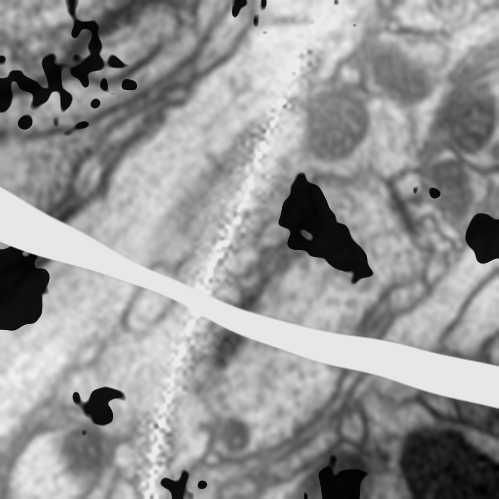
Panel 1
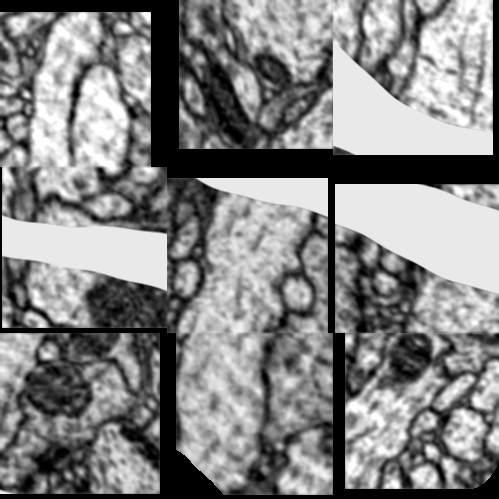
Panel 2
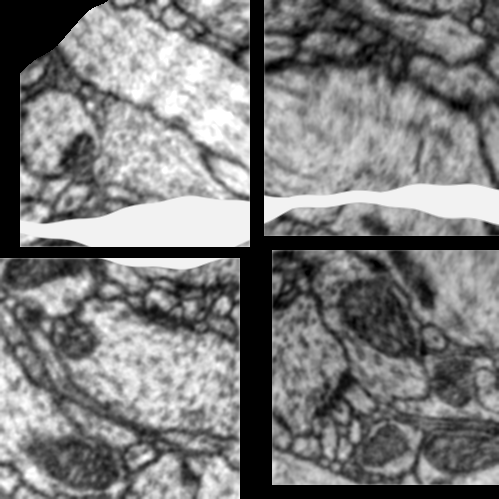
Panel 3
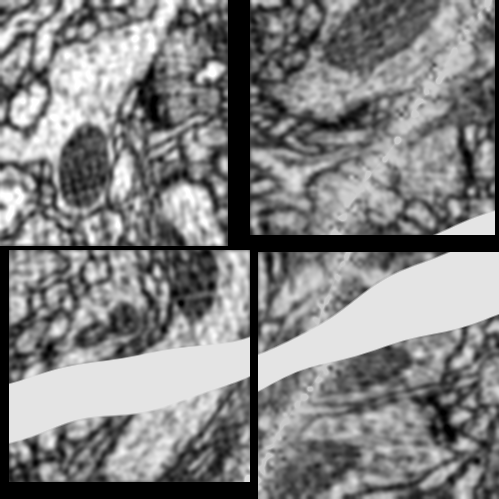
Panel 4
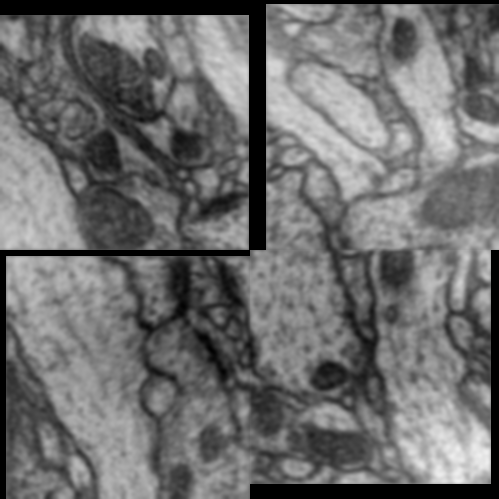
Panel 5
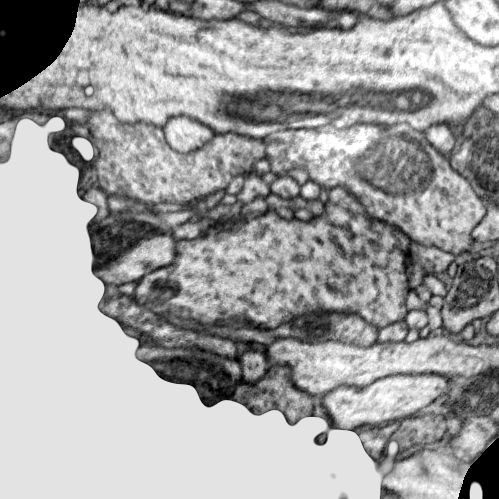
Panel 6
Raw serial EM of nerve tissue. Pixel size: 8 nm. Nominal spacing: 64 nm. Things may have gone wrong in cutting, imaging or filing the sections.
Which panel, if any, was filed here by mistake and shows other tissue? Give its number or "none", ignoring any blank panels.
4

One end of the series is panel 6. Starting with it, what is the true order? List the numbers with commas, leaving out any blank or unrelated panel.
6, 1, 3, 2, 5

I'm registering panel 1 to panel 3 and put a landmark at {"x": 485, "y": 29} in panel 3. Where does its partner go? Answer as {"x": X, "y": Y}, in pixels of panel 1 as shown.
{"x": 190, "y": 6}

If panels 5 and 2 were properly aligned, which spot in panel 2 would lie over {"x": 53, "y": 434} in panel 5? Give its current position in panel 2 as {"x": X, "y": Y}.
{"x": 190, "y": 245}

